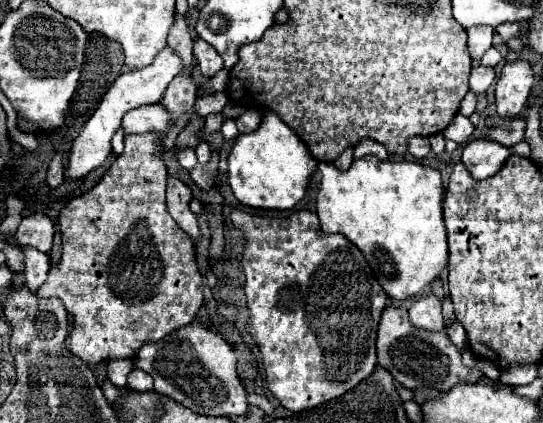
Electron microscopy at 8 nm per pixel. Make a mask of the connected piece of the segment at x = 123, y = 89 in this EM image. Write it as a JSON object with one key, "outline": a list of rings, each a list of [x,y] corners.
{"outline":[[[164,47],[164,51],[160,51],[156,55],[156,59],[138,71],[126,71],[122,73],[114,85],[108,89],[108,93],[104,95],[102,103],[98,105],[98,109],[94,111],[94,115],[90,117],[90,121],[84,125],[84,129],[76,135],[76,139],[72,141],[70,147],[70,155],[68,155],[68,165],[64,169],[64,179],[66,181],[78,181],[84,175],[88,175],[92,169],[100,167],[106,157],[112,151],[112,137],[116,133],[116,129],[120,127],[120,121],[124,117],[124,113],[128,113],[130,109],[136,109],[140,105],[148,105],[148,103],[158,103],[170,83],[170,79],[174,79],[178,73],[182,71],[182,63],[180,57],[172,51],[172,47]]]}

